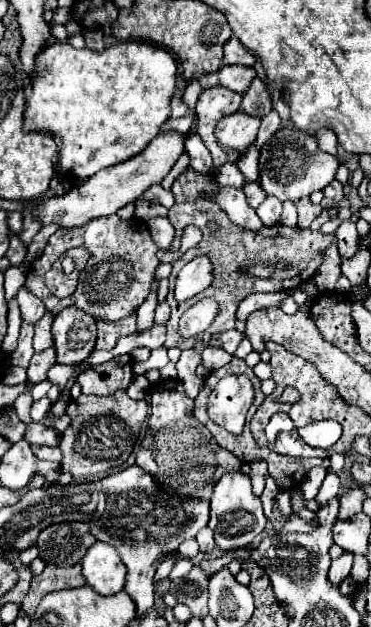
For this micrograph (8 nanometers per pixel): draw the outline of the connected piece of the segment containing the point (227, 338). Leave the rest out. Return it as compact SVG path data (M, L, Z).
M232 329L232 331L226 331L226 333L218 333L218 335L214 335L214 337L224 343L224 349L226 349L228 353L234 353L236 347L242 343L242 339L244 339L246 335L240 333L240 331L236 331L236 329Z

